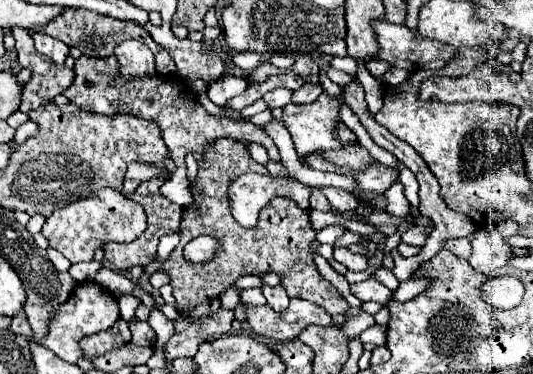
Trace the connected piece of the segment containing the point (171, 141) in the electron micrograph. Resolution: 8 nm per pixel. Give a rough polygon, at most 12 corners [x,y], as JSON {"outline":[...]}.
{"outline":[[82,56],[64,90],[78,108],[156,122],[170,156],[216,138],[279,151],[244,118],[208,114],[176,74],[124,78],[116,56]]}

